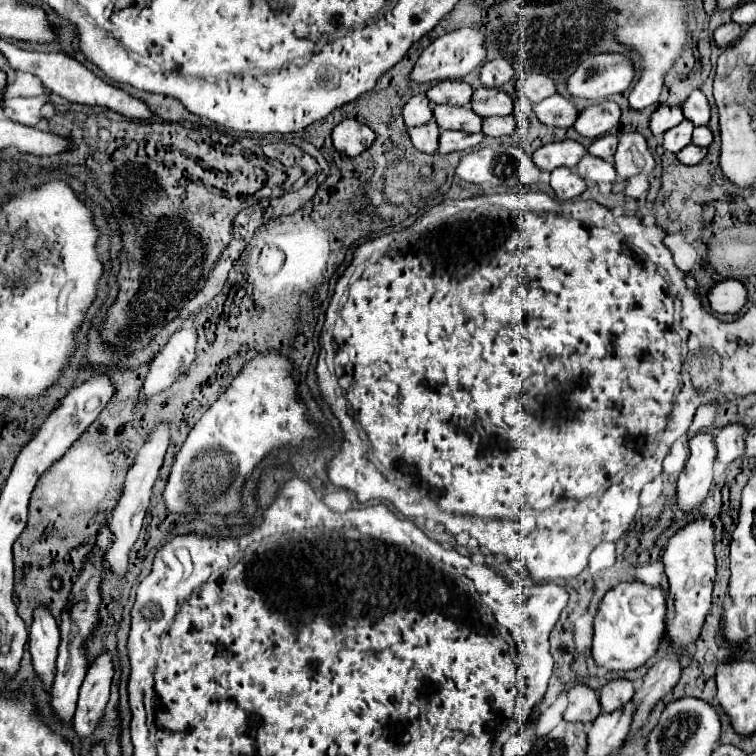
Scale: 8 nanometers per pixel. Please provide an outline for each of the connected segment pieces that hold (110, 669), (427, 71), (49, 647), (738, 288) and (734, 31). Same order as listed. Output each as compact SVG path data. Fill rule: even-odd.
M100 653L80 687L80 699L74 713L74 729L78 735L92 735L100 717L104 715L104 707L110 695L110 685L114 677L114 663L110 653Z
M456 29L452 33L446 33L442 37L438 37L436 41L432 41L422 55L418 57L412 73L410 73L410 81L414 83L428 83L428 81L444 81L444 79L462 79L464 75L468 75L474 67L478 67L480 63L484 63L484 35L476 29Z
M38 605L34 609L34 621L30 625L28 645L30 645L34 669L40 675L46 689L50 689L50 685L54 681L58 641L60 641L60 633L58 633L56 619L52 617L52 613L46 605Z
M736 279L718 281L708 291L710 307L712 307L712 311L718 311L718 313L738 313L744 307L746 299L748 299L748 291Z
M730 21L730 23L726 23L726 25L720 25L720 27L714 31L714 41L716 41L716 45L720 45L720 47L728 47L728 45L736 43L736 41L740 39L740 35L742 35L740 25L736 25L734 21Z

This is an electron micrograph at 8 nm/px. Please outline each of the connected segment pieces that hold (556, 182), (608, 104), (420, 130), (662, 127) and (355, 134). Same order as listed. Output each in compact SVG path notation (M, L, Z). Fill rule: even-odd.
M568 167L554 169L550 185L552 185L552 189L560 201L574 199L586 189L586 181L574 169L568 169Z
M600 101L586 107L574 121L574 129L588 139L596 139L616 127L620 121L620 107L614 101Z
M430 119L426 125L408 129L412 145L422 153L434 153L438 149L438 133L440 131L438 131L438 125L434 119Z
M660 105L652 117L650 117L650 131L654 135L662 135L664 131L676 127L678 123L684 121L682 109L680 107L668 107L668 105Z
M346 119L338 123L332 131L334 147L340 153L346 153L348 157L356 157L362 151L366 151L372 145L374 137L376 137L374 131L356 119Z

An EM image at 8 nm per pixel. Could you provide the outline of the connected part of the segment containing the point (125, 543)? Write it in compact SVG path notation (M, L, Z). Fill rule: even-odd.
M164 421L150 431L146 443L140 447L140 451L134 457L132 467L126 473L122 497L116 503L116 507L112 511L112 519L110 519L110 527L112 527L112 533L114 533L114 543L108 549L108 557L106 557L108 567L116 577L124 577L126 571L128 571L128 551L132 549L134 541L138 539L138 533L140 533L140 527L142 527L142 521L144 521L144 513L148 509L148 499L150 499L150 493L152 493L152 485L154 485L154 481L158 477L158 471L162 467L164 453L168 449L168 441L170 441L170 425L168 425L168 421Z

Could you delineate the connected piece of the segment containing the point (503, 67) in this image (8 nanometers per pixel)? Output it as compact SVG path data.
M506 59L486 61L480 69L480 81L484 87L502 87L514 79L514 67Z

